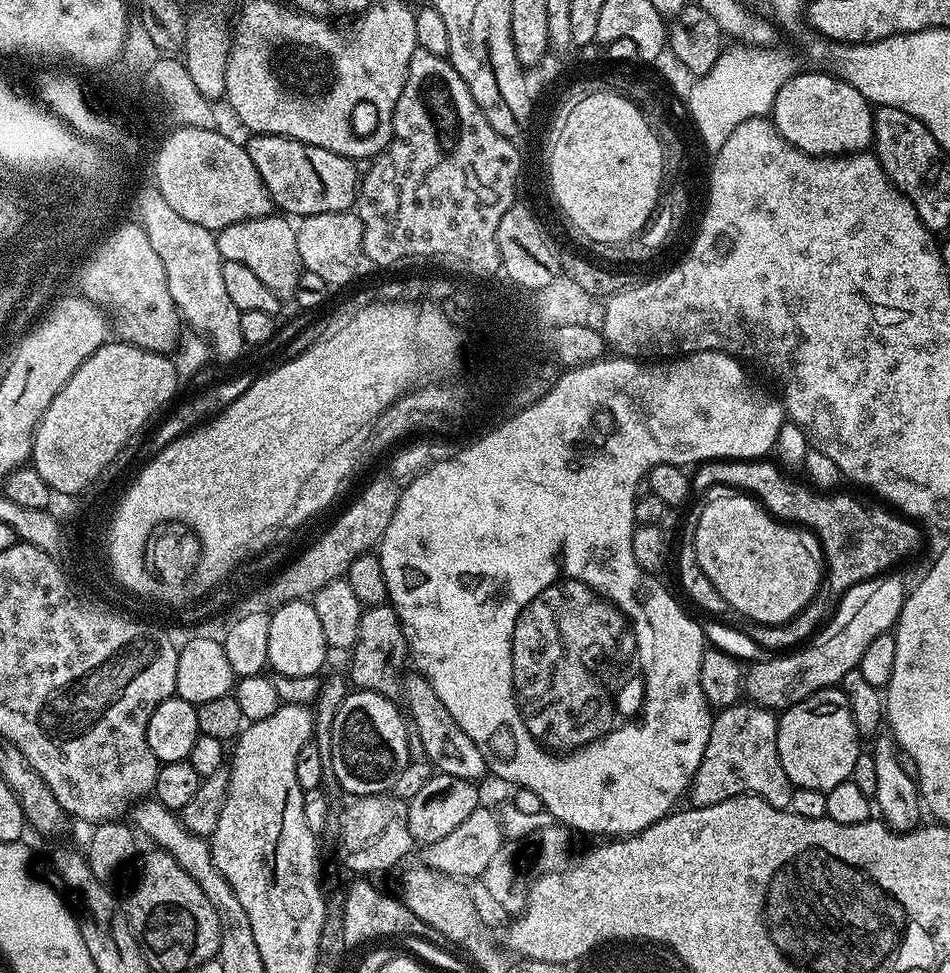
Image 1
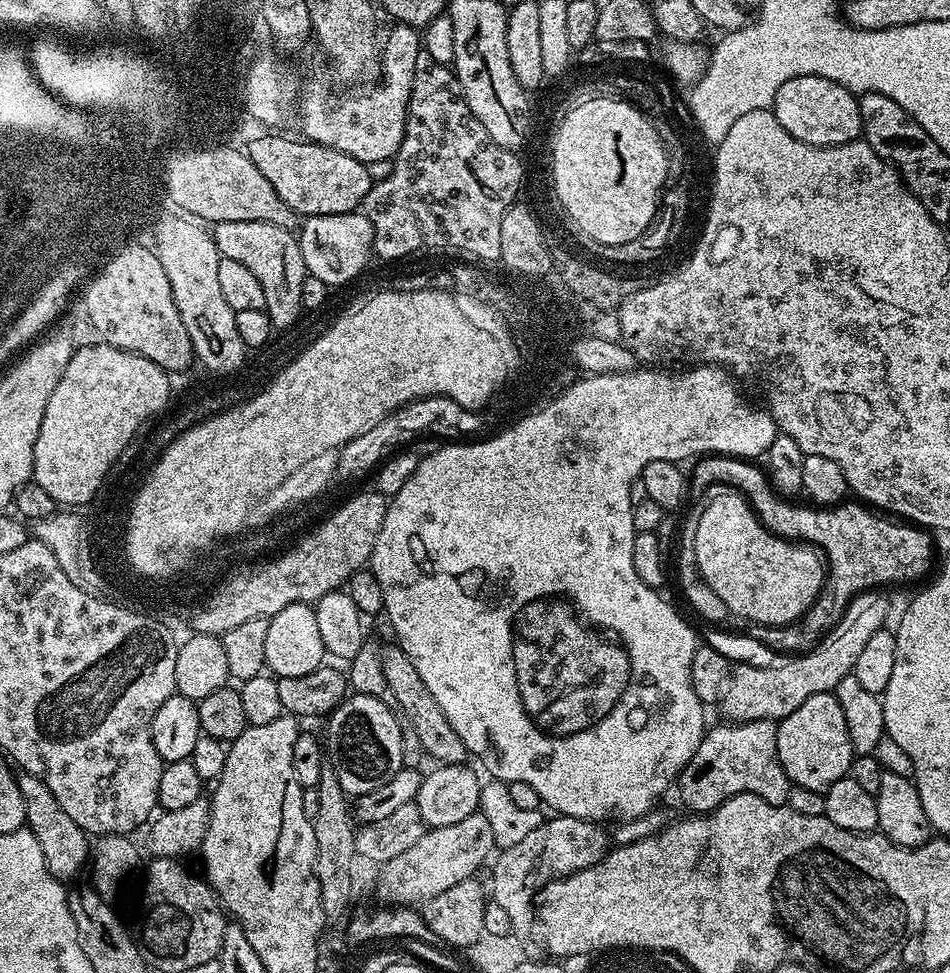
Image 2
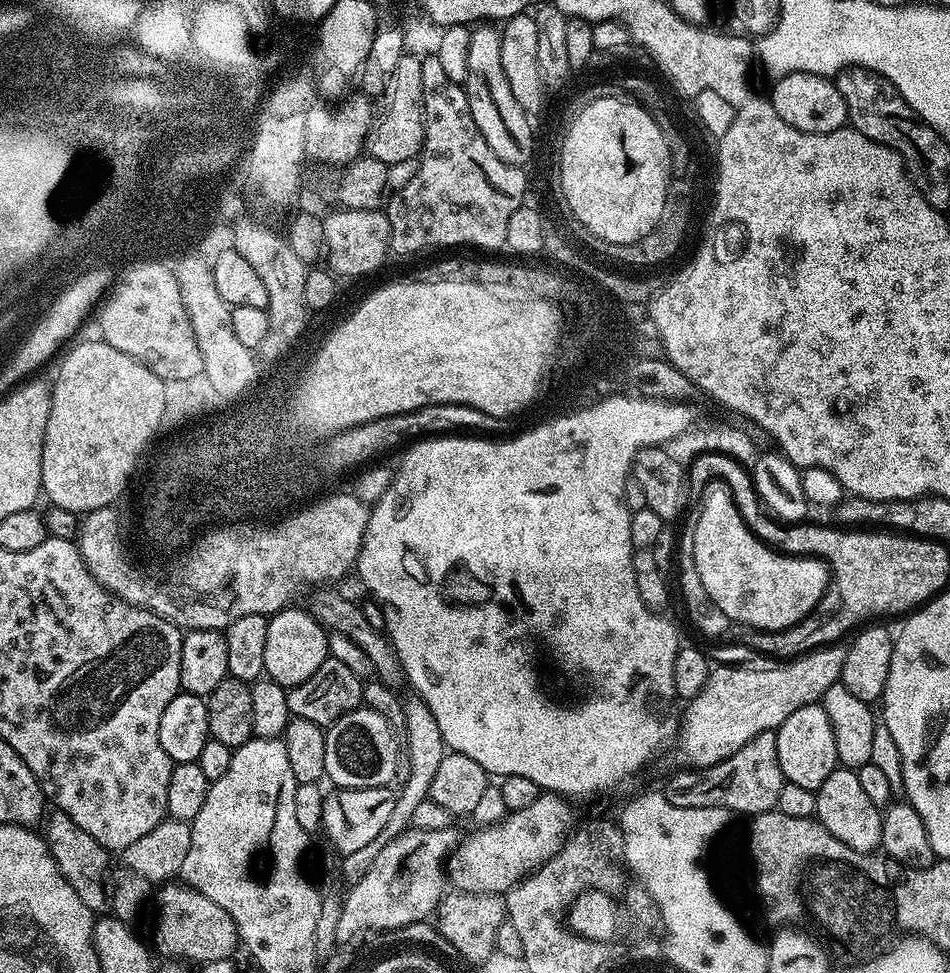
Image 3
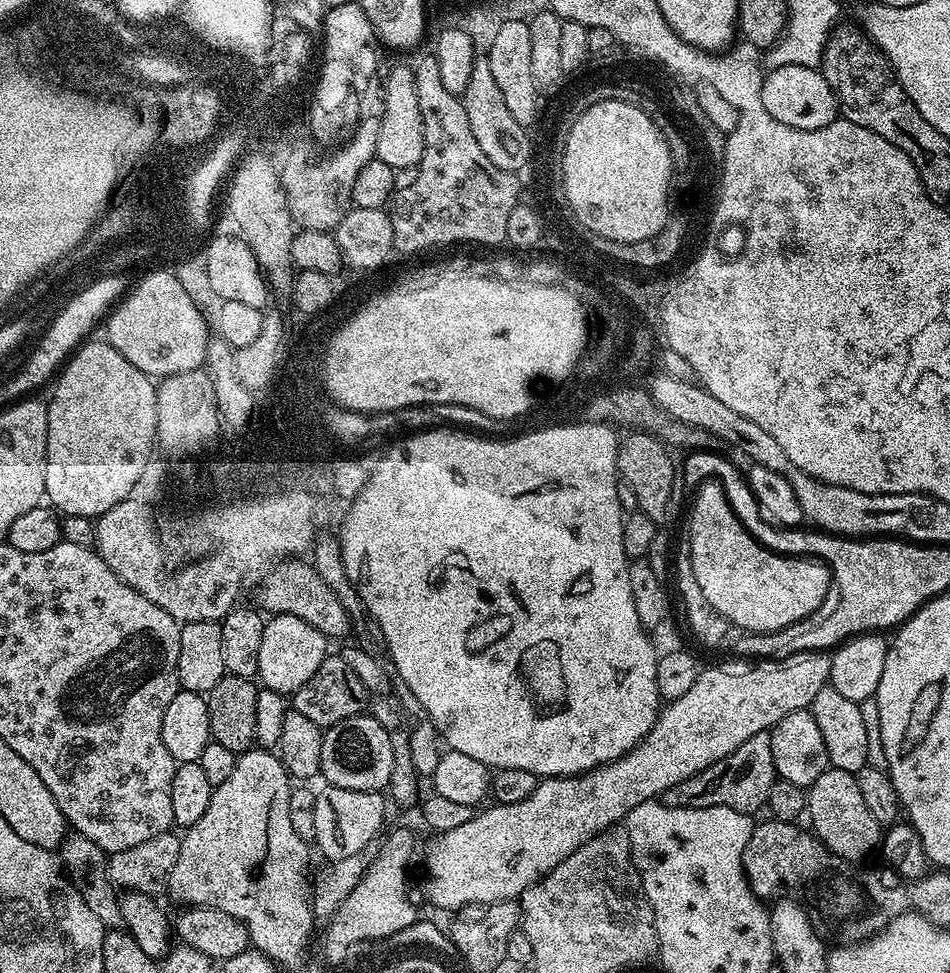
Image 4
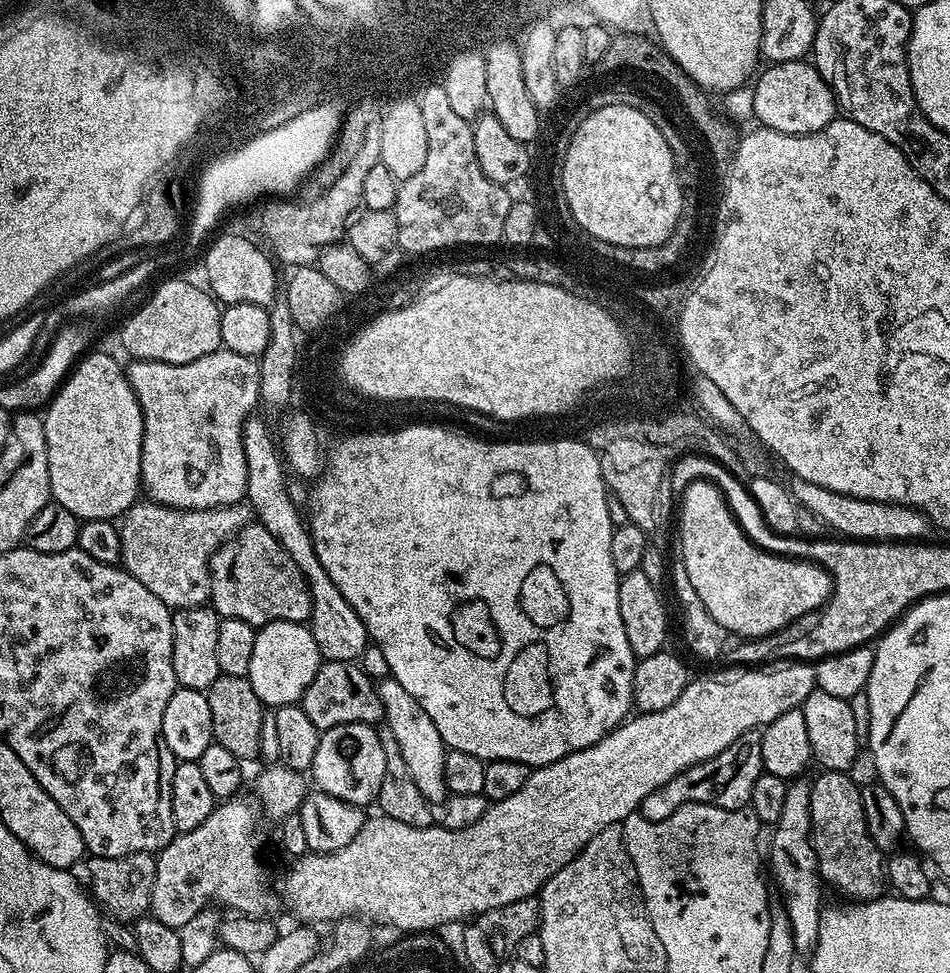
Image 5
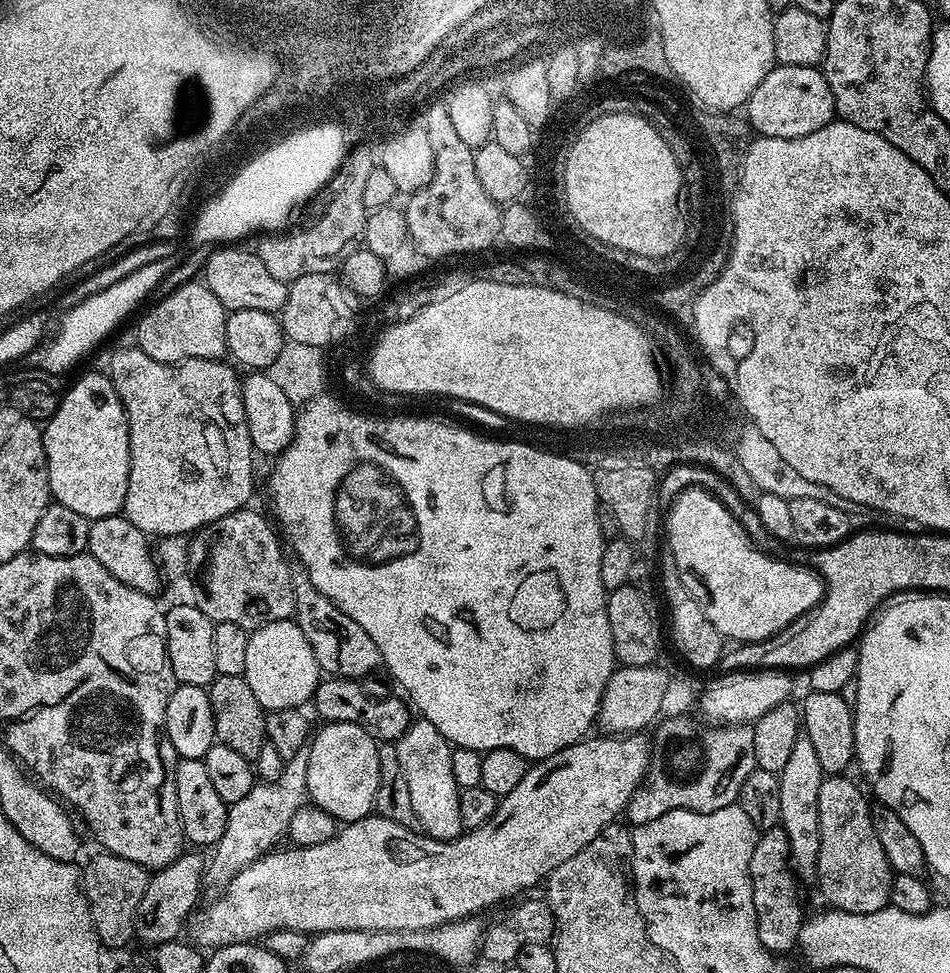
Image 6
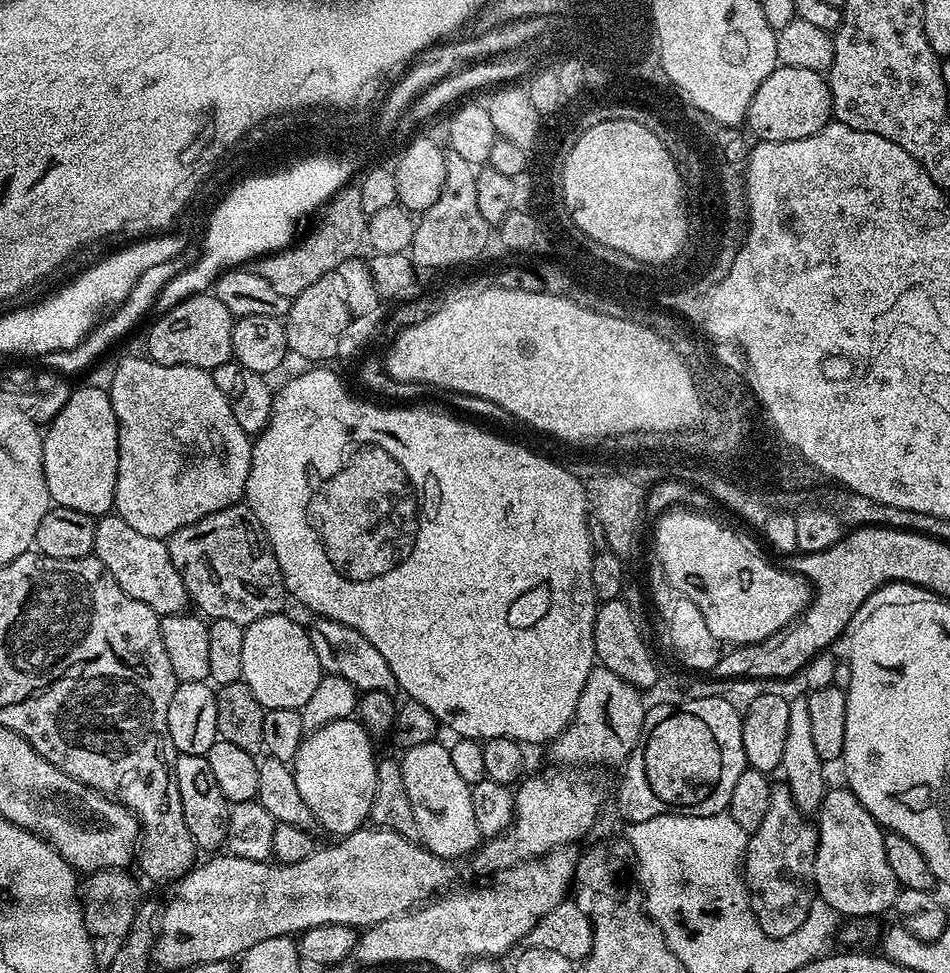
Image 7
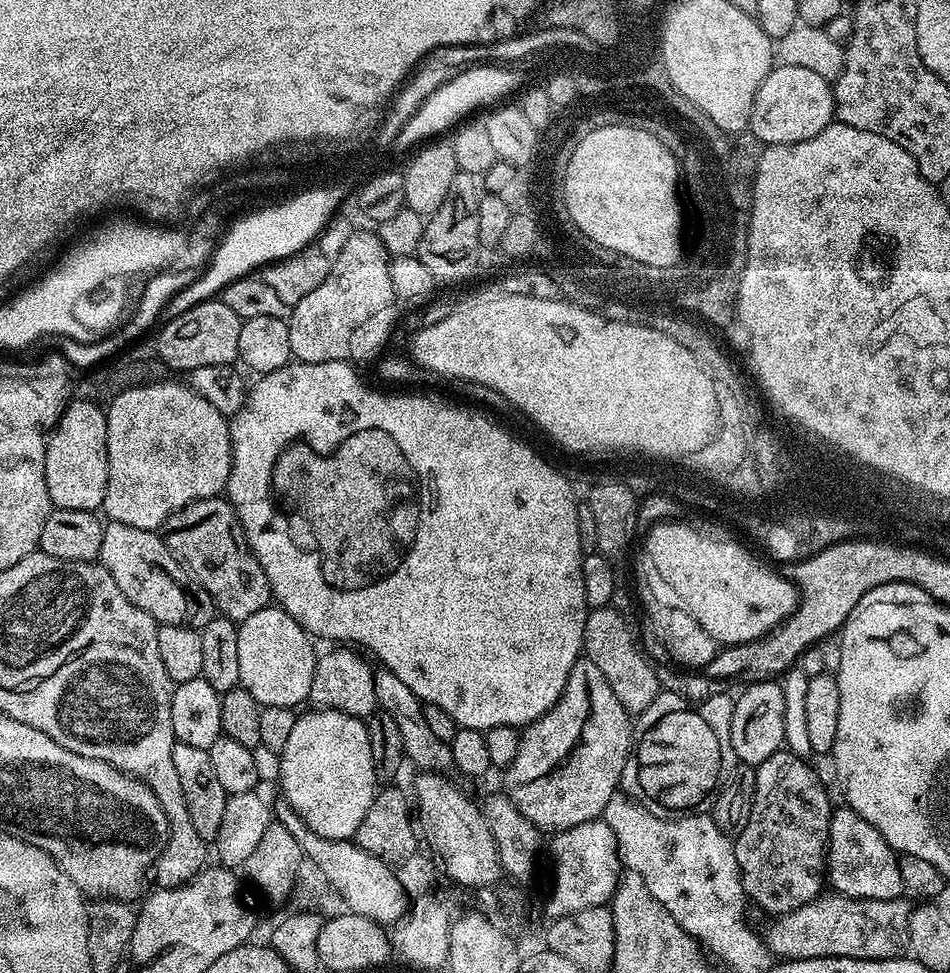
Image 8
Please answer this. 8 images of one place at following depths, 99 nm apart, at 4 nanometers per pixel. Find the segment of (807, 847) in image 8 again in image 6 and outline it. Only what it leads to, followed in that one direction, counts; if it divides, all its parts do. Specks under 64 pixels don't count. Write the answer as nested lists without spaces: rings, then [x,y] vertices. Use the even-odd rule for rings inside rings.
[[[782,830],[765,831],[757,839],[754,854],[750,858],[750,878],[754,894],[758,938],[762,946],[769,954],[795,949],[800,939],[800,927],[804,924],[806,913],[800,909],[800,900],[796,897],[798,880],[792,871],[788,855],[788,839]]]

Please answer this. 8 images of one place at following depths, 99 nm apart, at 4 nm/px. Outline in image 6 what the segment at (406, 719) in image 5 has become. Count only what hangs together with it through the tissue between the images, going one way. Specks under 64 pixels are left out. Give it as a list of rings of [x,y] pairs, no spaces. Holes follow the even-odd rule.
[[[417,719],[399,740],[395,741],[398,762],[402,762],[402,778],[410,789],[410,802],[414,805],[416,823],[435,840],[455,840],[461,835],[460,794],[462,789],[454,782],[454,769],[450,767],[453,745],[430,721]]]

